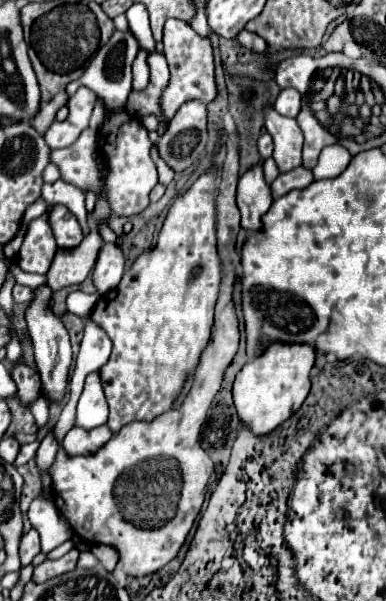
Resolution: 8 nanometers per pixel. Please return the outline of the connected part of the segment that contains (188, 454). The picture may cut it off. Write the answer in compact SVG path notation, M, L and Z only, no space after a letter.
M230 133L230 135L226 135L226 143L224 143L224 161L220 167L220 195L216 199L218 251L224 261L222 289L220 289L220 297L216 303L216 319L214 319L214 327L212 327L212 339L202 353L200 365L194 373L194 385L192 385L188 397L184 399L182 407L172 409L152 421L128 423L126 427L120 429L120 433L116 433L112 437L112 441L102 445L92 455L68 457L66 453L58 451L56 461L50 469L56 507L68 519L74 533L78 537L86 537L86 541L90 541L90 543L102 543L102 545L114 547L118 551L116 571L124 571L128 577L144 577L144 575L156 573L158 569L168 565L178 555L180 547L186 541L186 535L190 533L190 529L202 509L202 503L206 497L206 487L214 473L214 463L200 447L200 427L208 415L214 395L220 389L224 369L230 365L232 357L238 351L238 339L240 339L238 319L236 319L234 305L230 299L232 281L234 281L236 271L240 269L240 259L230 259L230 249L234 247L234 241L236 241L236 235L240 229L240 213L236 207L236 185L238 185L238 145L236 145L236 135Z

